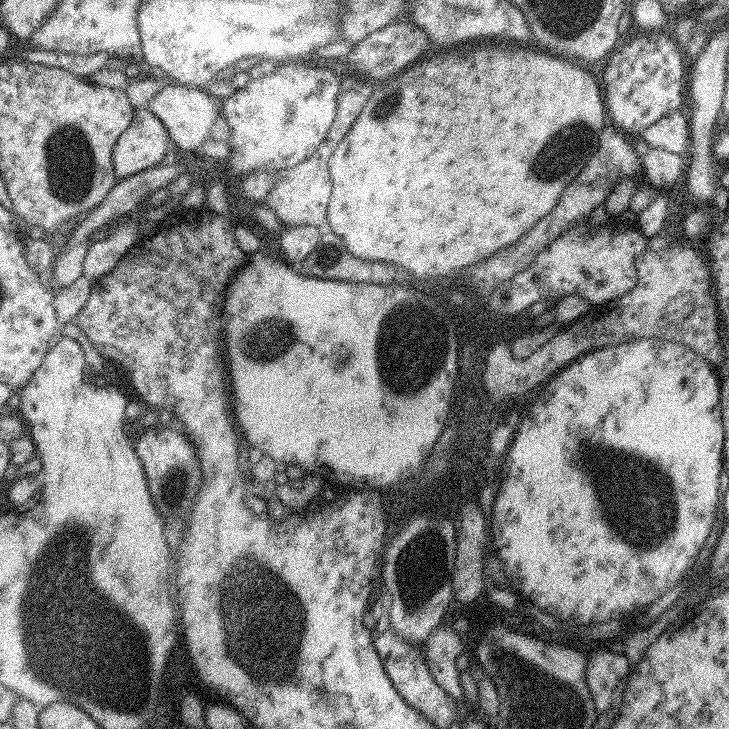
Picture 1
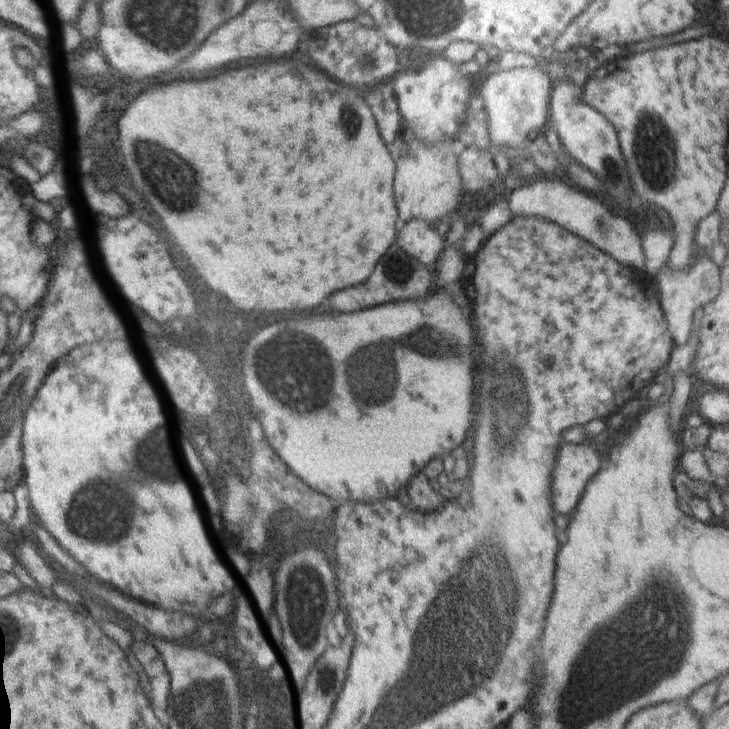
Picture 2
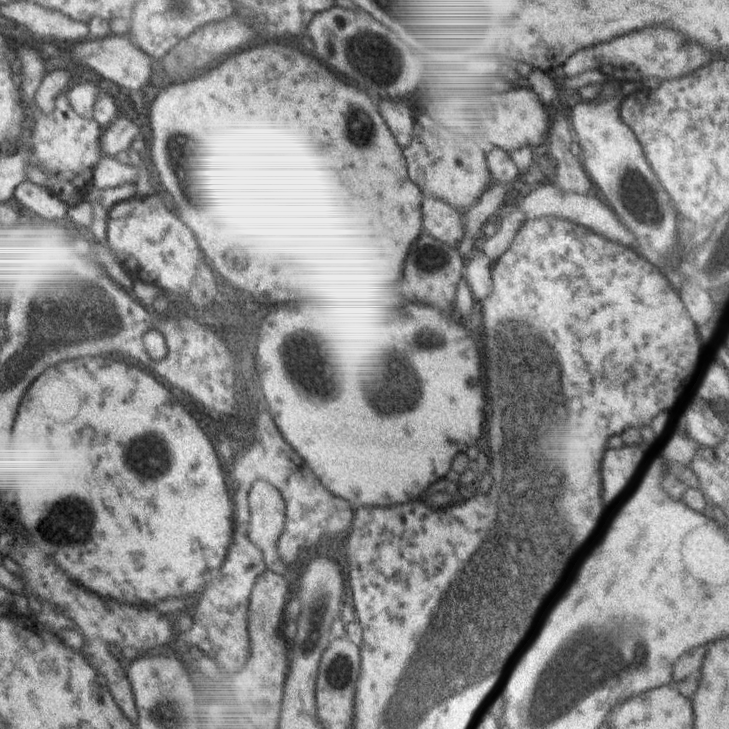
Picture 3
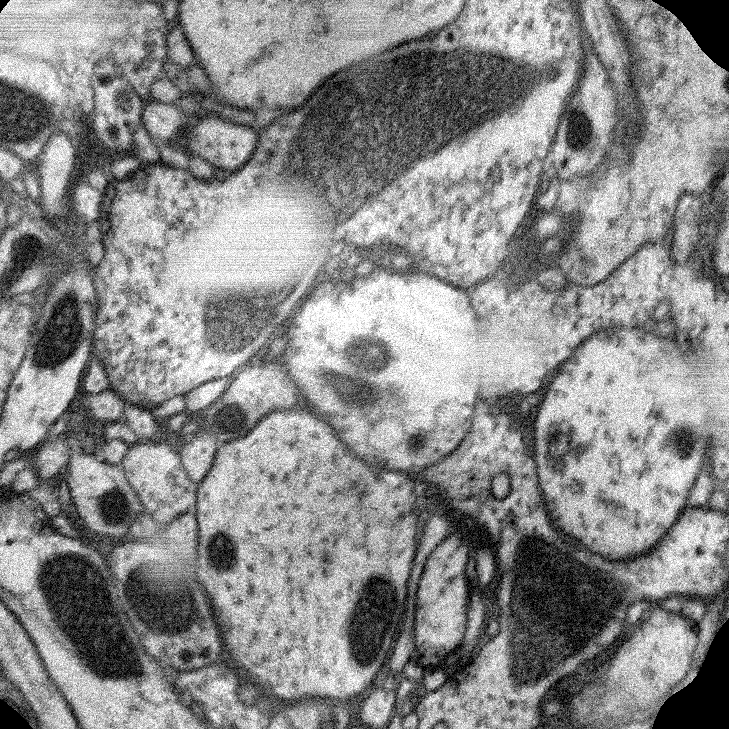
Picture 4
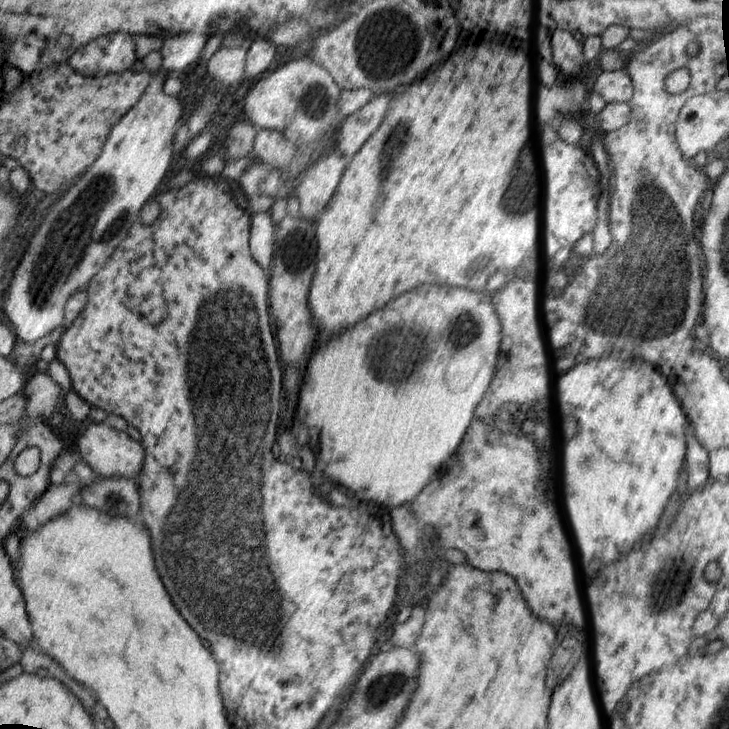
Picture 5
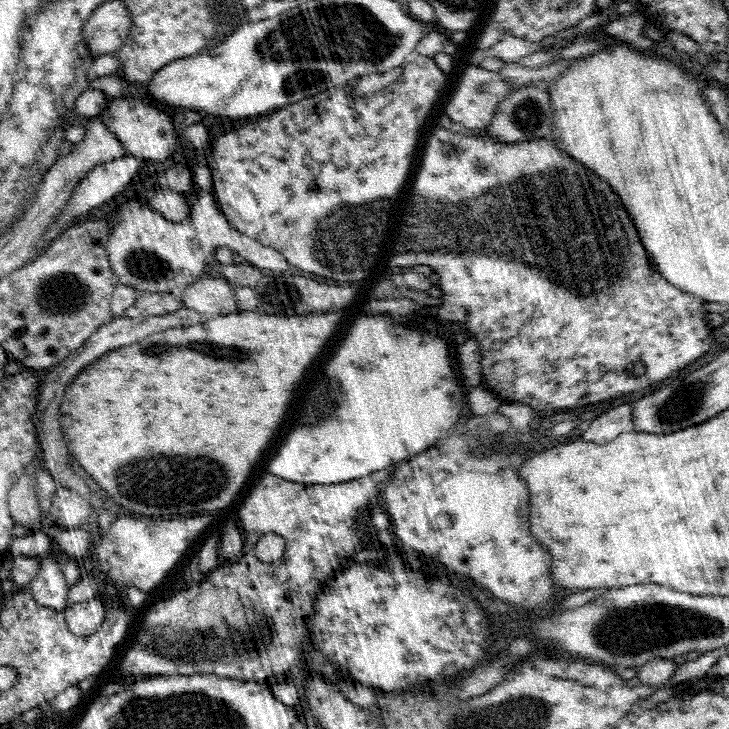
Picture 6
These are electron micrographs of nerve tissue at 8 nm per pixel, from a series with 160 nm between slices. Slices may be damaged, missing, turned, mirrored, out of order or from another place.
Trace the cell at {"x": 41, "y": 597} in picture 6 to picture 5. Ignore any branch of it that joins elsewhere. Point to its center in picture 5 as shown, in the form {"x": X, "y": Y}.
{"x": 616, "y": 87}

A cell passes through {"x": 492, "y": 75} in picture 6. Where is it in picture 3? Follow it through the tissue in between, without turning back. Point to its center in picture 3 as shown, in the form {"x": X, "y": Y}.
{"x": 624, "y": 470}

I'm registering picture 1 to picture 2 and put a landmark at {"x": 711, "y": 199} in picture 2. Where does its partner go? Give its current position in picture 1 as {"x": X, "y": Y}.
{"x": 18, "y": 205}

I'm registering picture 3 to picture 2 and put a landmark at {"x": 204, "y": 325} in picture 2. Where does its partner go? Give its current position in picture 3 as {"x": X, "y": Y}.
{"x": 224, "y": 315}

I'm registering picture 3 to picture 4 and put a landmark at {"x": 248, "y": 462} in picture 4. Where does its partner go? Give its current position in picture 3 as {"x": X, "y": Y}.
{"x": 394, "y": 231}

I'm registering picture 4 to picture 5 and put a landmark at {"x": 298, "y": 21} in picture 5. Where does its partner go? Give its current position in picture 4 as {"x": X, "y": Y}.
{"x": 65, "y": 555}

